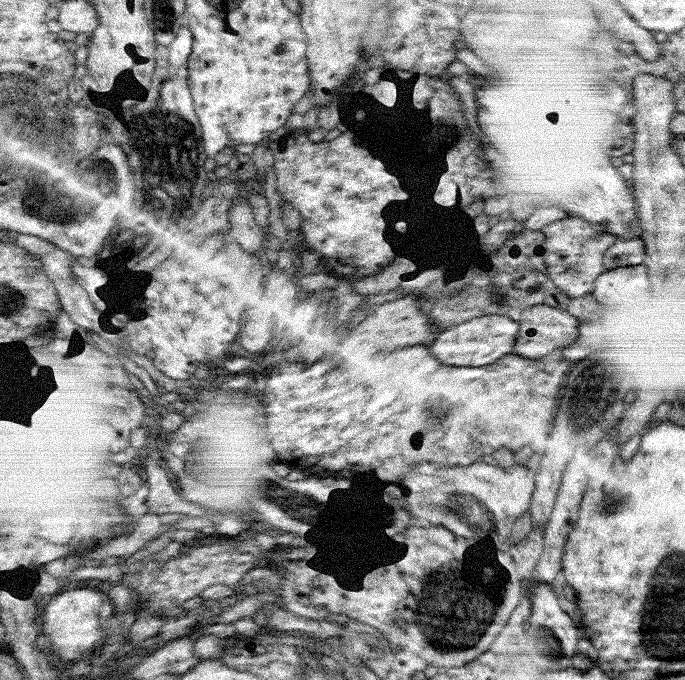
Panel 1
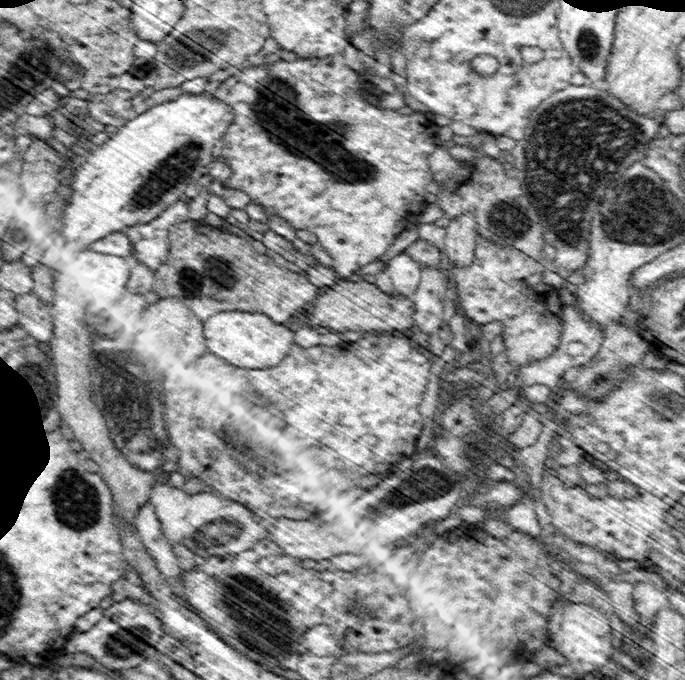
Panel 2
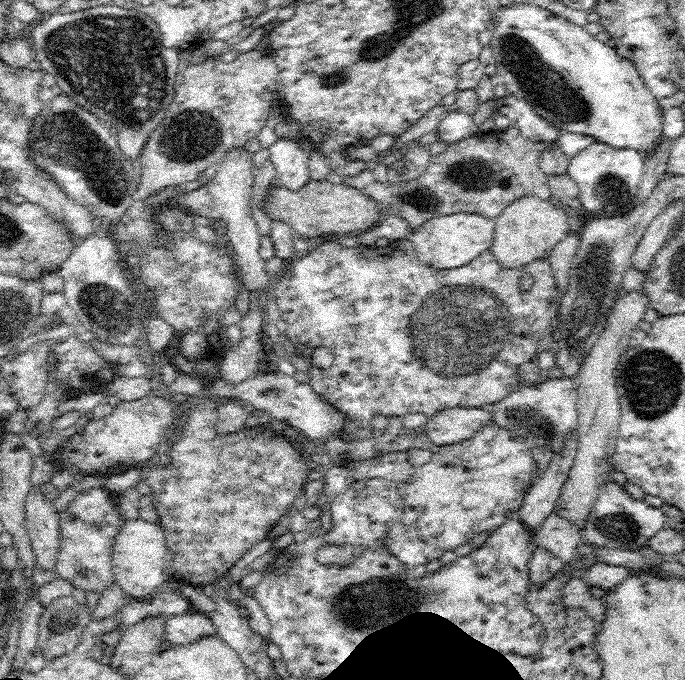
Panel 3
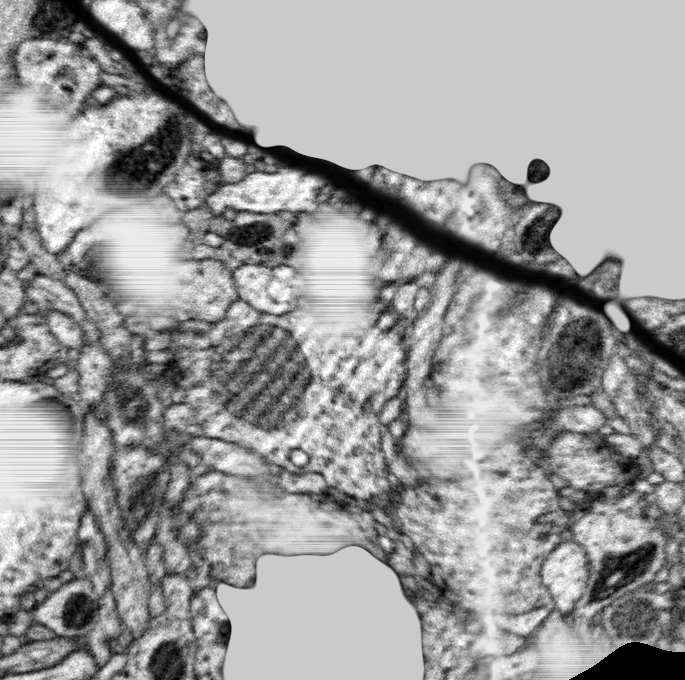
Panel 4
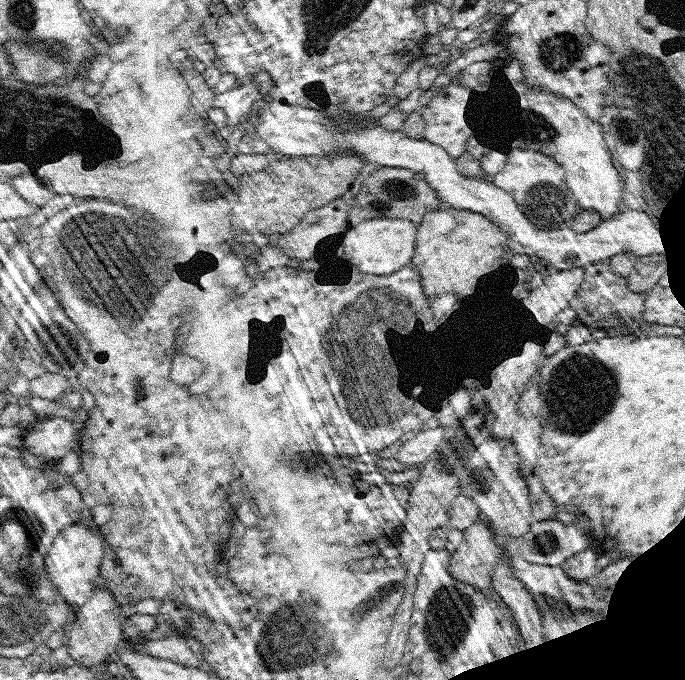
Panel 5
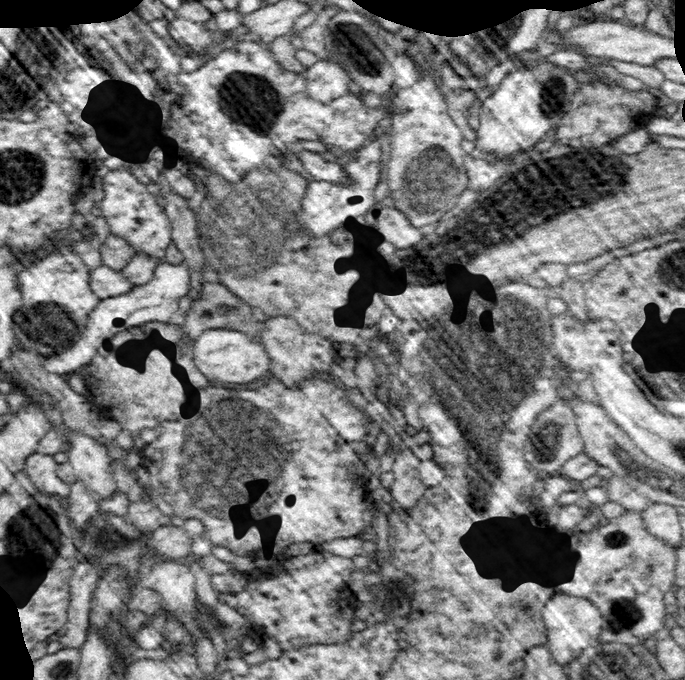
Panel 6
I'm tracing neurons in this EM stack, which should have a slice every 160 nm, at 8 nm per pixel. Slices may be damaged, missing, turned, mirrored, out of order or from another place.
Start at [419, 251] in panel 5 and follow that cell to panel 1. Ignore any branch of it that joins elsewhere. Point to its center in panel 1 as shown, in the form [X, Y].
[542, 328]

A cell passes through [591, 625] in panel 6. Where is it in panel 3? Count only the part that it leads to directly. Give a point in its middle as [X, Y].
[137, 556]

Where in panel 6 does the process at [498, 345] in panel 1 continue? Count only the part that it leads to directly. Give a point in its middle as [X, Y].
[224, 357]

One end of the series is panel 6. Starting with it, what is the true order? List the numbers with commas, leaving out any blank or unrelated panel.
6, 5, 4, 3, 2, 1

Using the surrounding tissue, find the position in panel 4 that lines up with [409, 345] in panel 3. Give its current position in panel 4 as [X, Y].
[300, 384]

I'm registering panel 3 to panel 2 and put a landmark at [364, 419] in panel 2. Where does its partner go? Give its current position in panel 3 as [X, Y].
[348, 322]

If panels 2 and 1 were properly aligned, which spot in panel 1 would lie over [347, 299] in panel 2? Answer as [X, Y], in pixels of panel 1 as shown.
[363, 318]

